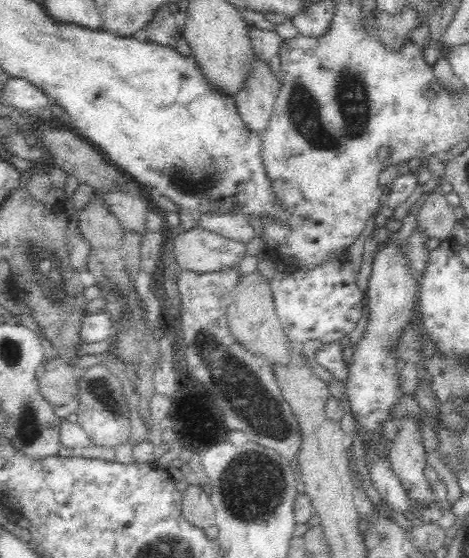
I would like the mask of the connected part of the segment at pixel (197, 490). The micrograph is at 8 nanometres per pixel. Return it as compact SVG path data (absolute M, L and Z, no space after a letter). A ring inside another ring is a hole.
M187 481L187 487L182 492L182 507L185 520L195 527L205 529L215 524L210 497L201 485Z

